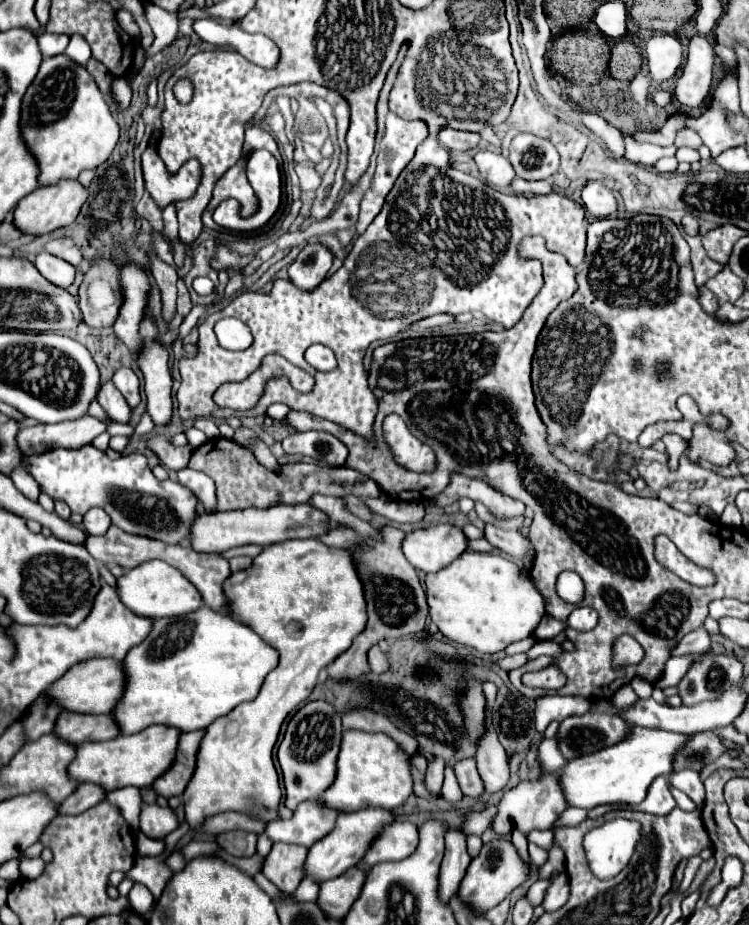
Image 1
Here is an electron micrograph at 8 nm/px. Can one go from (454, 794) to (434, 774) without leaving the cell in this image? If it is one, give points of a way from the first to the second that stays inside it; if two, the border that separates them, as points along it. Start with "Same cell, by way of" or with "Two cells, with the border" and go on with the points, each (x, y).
Two cells, with the border (440, 797), (440, 792), (444, 781), (444, 770), (446, 769), (446, 767)

